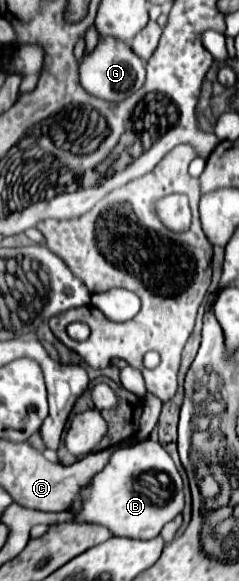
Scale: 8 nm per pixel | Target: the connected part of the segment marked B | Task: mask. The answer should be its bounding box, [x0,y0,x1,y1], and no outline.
[75,441,183,539]

